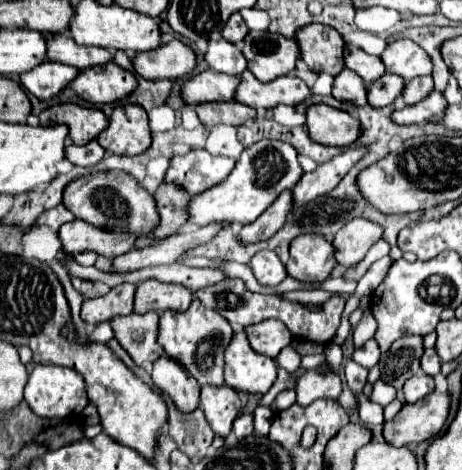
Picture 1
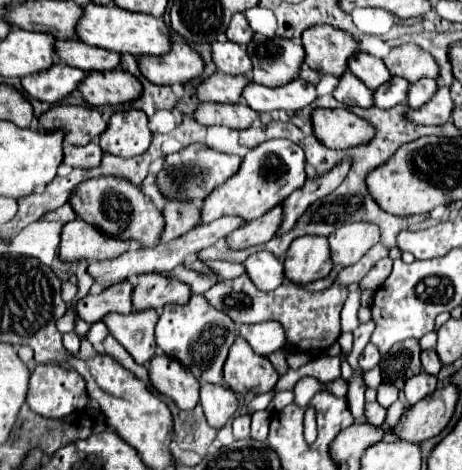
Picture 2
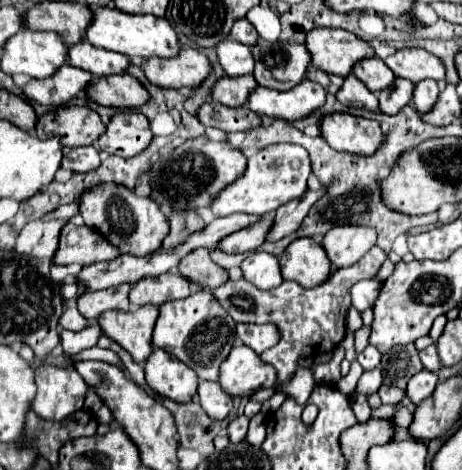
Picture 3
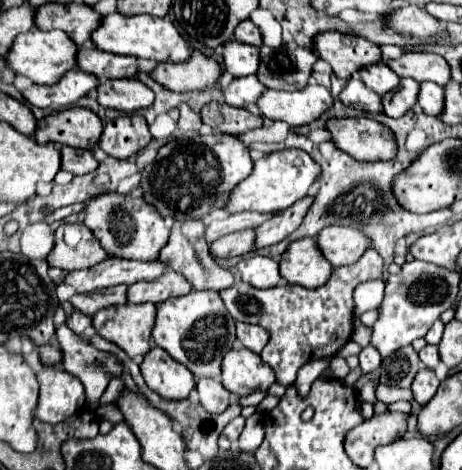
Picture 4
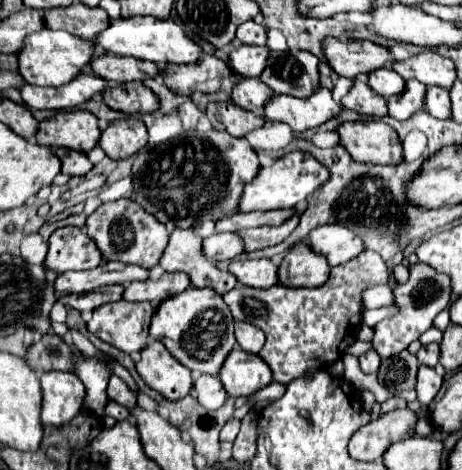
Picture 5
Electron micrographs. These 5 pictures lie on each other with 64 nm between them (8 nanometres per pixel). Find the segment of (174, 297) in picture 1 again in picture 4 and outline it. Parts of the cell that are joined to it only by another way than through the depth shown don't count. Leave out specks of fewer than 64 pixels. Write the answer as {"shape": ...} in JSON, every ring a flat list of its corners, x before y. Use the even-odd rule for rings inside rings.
{"shape":[[166,270,160,278,152,280,152,282,136,282,136,284,128,286,128,302,160,304,172,296,184,296,190,290,192,290,192,284,182,274]]}

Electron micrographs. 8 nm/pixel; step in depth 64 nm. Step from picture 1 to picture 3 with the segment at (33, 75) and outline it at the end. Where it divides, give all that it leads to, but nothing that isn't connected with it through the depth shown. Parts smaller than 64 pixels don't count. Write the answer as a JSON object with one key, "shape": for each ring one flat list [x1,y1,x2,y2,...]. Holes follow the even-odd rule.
{"shape":[[66,64,56,76,52,76,52,80,30,80,24,86,24,96,36,104,64,106,76,98,78,92,86,90,92,80,94,76,90,72]]}

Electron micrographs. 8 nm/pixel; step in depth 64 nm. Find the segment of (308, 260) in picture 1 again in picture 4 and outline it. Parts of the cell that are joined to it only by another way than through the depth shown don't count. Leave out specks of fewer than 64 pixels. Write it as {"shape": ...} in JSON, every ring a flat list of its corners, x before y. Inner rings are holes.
{"shape":[[314,238,296,240,282,254,280,276,288,284,298,284,304,288,318,288,330,278,330,262,318,250]]}

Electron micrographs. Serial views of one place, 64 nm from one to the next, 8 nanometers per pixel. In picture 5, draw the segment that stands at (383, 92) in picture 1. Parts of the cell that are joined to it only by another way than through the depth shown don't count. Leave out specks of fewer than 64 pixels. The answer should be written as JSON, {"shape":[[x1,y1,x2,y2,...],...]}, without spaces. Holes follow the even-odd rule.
{"shape":[[408,80,406,90,400,96,388,98,388,114,396,120,408,120,412,114,424,108,424,96,426,84,420,84,418,80]]}

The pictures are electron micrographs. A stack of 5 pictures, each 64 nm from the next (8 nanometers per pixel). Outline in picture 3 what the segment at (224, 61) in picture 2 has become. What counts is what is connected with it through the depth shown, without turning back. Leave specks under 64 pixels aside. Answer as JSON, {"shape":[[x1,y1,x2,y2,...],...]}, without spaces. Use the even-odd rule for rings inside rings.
{"shape":[[222,40,218,44,218,58,228,76,244,76,254,72,254,56,250,46,244,46,236,40]]}

